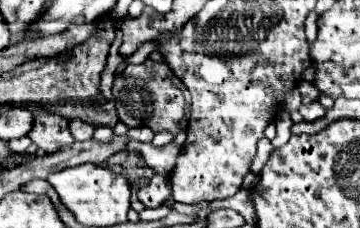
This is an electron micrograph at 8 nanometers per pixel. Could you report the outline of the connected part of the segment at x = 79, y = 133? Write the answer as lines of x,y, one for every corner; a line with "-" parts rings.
71,120
69,130
71,130
71,134
73,134
75,140
81,140
81,142
83,142
83,140
89,140
89,138
93,136
95,126
93,126
93,124
87,124
87,122
83,122
83,120

